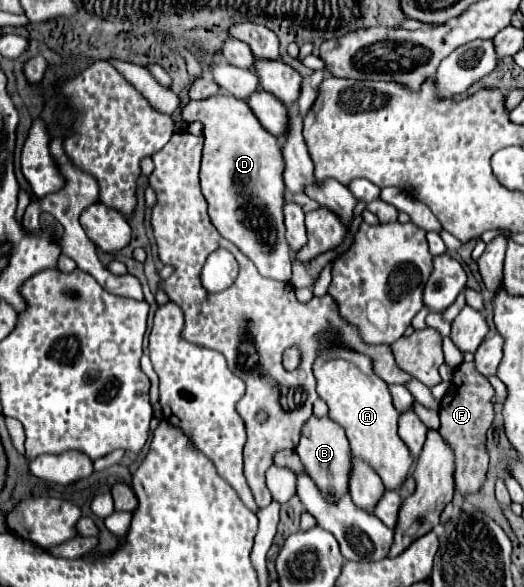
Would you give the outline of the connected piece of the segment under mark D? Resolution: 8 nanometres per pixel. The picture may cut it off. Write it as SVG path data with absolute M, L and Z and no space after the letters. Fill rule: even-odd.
M215 95L203 101L189 101L181 109L185 123L201 121L205 147L201 161L201 189L209 203L209 217L221 237L231 241L249 257L261 275L289 283L291 253L285 245L283 225L283 157L277 137L257 125L249 105L233 95ZM263 217L263 219L255 219Z

